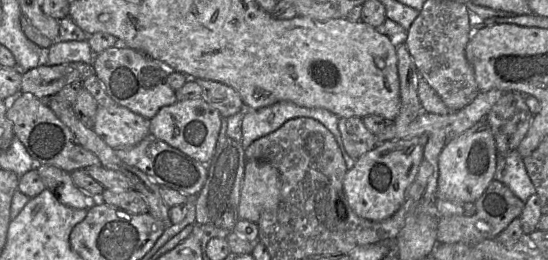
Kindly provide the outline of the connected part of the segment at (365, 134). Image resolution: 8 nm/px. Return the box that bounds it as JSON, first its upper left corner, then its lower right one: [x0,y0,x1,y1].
[338,118,378,160]

